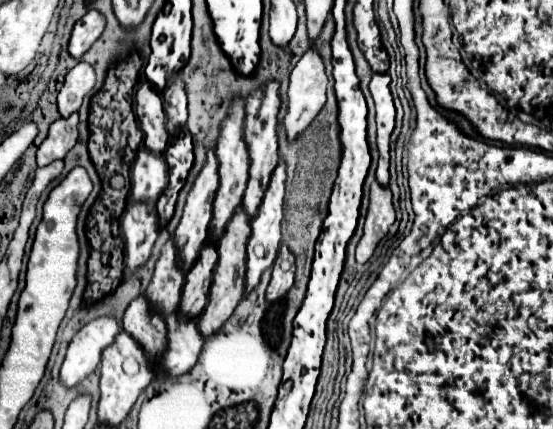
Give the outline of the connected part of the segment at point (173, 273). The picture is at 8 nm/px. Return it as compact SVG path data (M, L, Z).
M169 238L155 264L153 280L151 280L145 296L157 308L157 312L161 312L165 316L167 310L179 308L183 282L185 282L185 270L179 266L173 238Z

